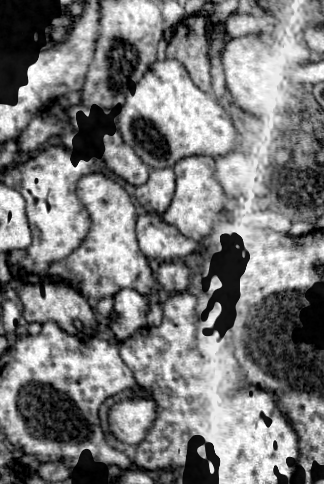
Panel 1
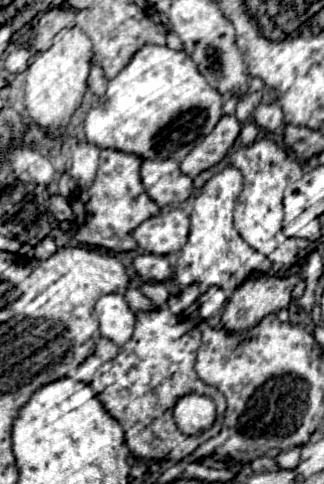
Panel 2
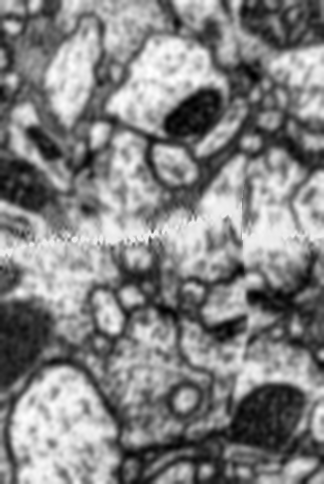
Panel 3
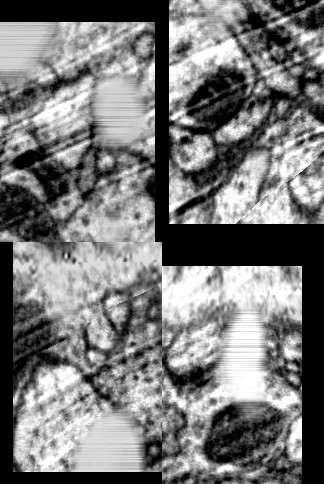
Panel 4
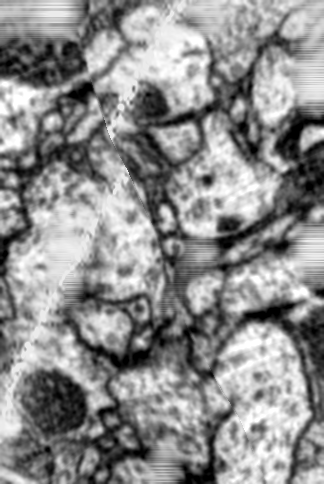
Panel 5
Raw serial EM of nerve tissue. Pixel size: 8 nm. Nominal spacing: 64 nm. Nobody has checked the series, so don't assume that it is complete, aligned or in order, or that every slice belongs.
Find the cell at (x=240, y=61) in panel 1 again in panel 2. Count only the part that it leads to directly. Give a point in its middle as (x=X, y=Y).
(x=57, y=79)

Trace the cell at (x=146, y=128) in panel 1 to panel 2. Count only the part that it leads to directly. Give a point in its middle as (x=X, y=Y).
(x=161, y=107)

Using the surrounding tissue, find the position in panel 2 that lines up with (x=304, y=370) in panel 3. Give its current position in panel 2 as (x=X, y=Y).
(x=311, y=354)

